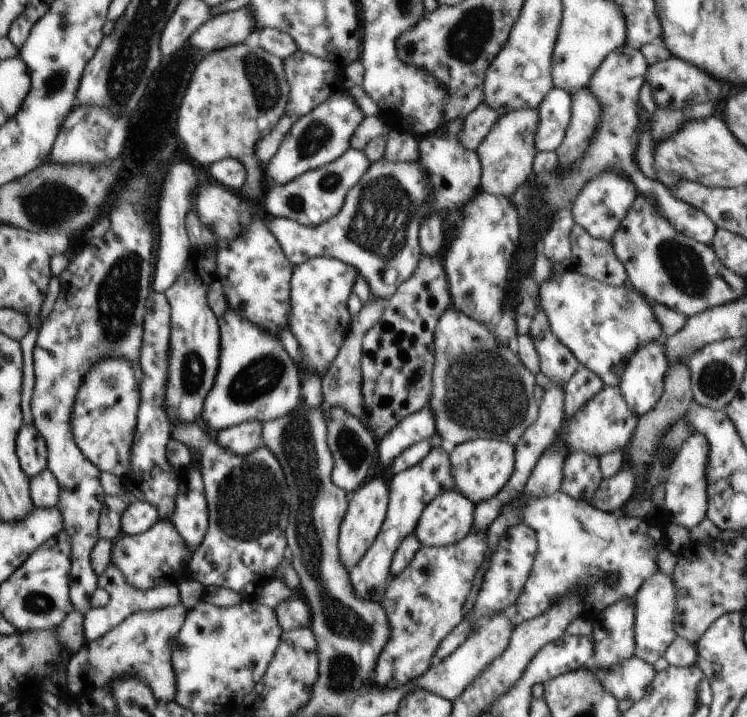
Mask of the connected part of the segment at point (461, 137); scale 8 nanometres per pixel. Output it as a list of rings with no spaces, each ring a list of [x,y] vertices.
[[[487,103],[480,104],[463,119],[463,130],[456,138],[465,148],[476,151],[499,118]]]

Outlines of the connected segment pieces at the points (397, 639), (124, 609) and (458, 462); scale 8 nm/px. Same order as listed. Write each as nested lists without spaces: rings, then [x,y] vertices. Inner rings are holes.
[[[487,530],[471,532],[457,544],[421,547],[410,565],[387,583],[380,602],[389,623],[389,640],[374,664],[375,682],[398,689],[420,677],[435,662],[440,642],[465,618],[465,603],[472,593],[479,568],[489,550]]]
[[[110,564],[106,571],[99,576],[99,588],[106,590],[109,595],[109,602],[103,607],[93,607],[84,615],[82,634],[88,638],[88,642],[100,639],[106,635],[113,627],[121,624],[128,615],[138,610],[150,611],[172,607],[181,602],[177,584],[162,583],[150,589],[137,589],[130,585],[124,574],[113,564]]]
[[[477,438],[456,446],[449,454],[455,488],[472,503],[496,497],[508,483],[515,468],[515,446],[496,438]]]

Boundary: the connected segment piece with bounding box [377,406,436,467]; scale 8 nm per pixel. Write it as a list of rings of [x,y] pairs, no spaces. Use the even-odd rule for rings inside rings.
[[[429,406],[421,412],[408,416],[387,436],[380,439],[377,444],[379,463],[389,467],[394,458],[397,458],[406,448],[419,441],[430,439],[435,431],[435,419]]]

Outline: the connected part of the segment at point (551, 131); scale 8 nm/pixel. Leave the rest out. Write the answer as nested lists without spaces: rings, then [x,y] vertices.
[[[553,88],[537,107],[539,124],[535,135],[536,151],[556,151],[562,144],[571,120],[571,96]]]

